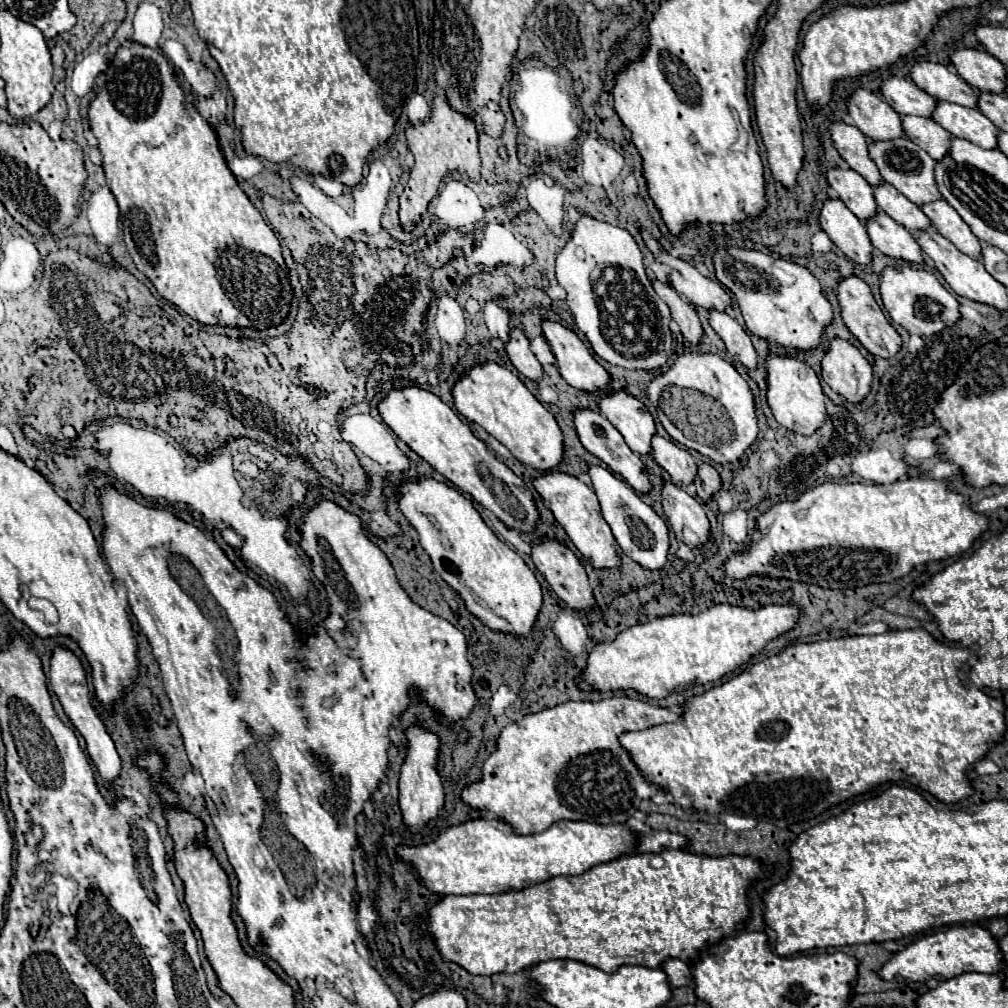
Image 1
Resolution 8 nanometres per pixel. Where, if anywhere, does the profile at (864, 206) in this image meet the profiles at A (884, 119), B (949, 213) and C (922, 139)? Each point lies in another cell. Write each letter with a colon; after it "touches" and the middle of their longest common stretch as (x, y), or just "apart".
A: apart
B: apart
C: apart

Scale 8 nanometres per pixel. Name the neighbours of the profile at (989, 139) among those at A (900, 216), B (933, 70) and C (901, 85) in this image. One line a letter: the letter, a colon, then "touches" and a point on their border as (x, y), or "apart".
A: apart
B: touches (957, 103)
C: touches (934, 109)

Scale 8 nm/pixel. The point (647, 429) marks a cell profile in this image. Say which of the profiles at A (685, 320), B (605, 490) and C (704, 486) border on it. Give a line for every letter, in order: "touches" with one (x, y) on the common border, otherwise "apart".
A: apart
B: apart
C: apart

